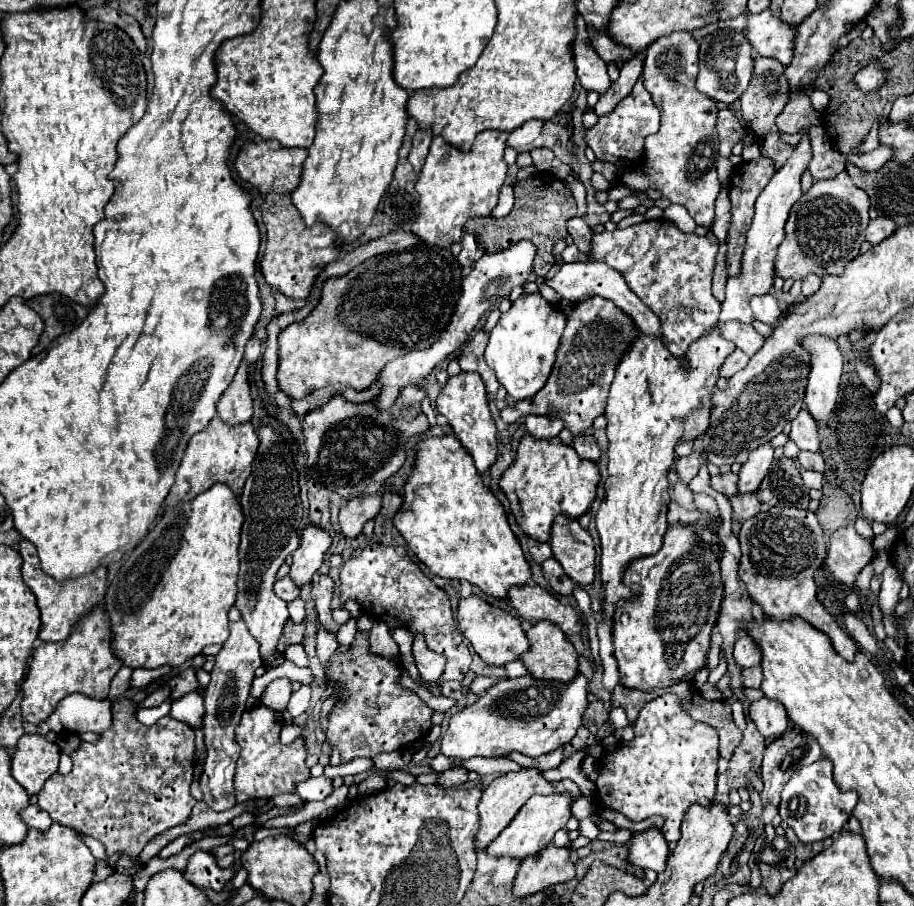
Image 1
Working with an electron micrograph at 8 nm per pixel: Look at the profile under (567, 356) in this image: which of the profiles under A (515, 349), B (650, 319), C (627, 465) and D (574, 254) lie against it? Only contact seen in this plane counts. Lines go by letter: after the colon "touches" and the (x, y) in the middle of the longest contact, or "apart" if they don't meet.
A: touches (552, 365)
B: touches (615, 305)
C: touches (615, 372)
D: apart

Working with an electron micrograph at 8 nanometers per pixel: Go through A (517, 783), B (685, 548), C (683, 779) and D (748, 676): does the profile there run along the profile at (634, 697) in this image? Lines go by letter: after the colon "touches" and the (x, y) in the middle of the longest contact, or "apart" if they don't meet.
A: apart
B: touches (637, 688)
C: touches (644, 705)
D: apart

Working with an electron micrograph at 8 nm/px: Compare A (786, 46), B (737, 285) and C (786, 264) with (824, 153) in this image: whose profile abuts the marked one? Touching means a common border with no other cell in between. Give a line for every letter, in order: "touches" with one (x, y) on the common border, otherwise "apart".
A: apart
B: touches (811, 151)
C: touches (830, 178)

